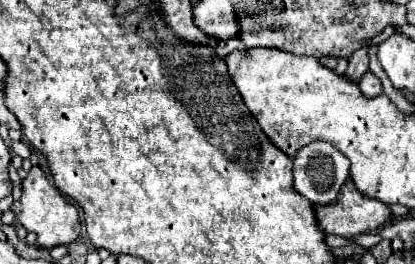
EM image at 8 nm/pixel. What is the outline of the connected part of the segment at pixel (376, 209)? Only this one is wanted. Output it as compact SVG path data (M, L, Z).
M347 179L345 185L341 187L337 199L333 203L327 203L327 205L315 205L315 215L317 215L317 221L321 225L321 229L325 233L335 233L335 235L341 235L341 237L347 237L347 239L353 239L361 233L369 233L369 231L377 231L379 227L387 225L387 223L393 223L393 213L389 209L389 205L377 201L377 199L369 199L365 195L361 195L353 181Z

